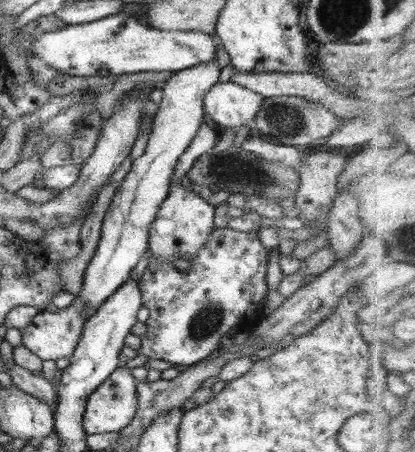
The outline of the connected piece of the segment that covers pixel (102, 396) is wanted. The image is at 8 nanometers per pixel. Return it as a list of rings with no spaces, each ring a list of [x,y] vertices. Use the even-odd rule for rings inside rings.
[[[120,365],[89,395],[86,403],[85,429],[86,433],[93,435],[96,433],[119,432],[133,421],[133,416],[137,412],[137,382],[129,368]]]

